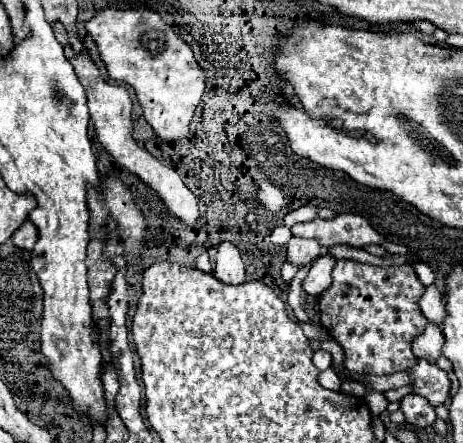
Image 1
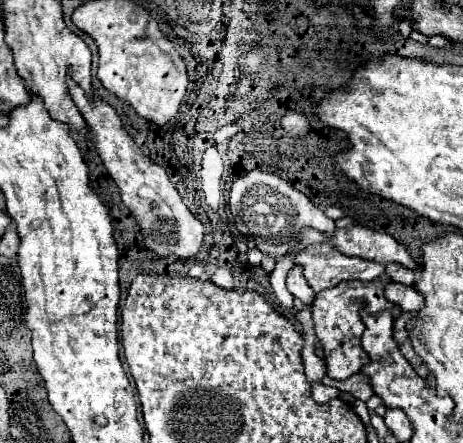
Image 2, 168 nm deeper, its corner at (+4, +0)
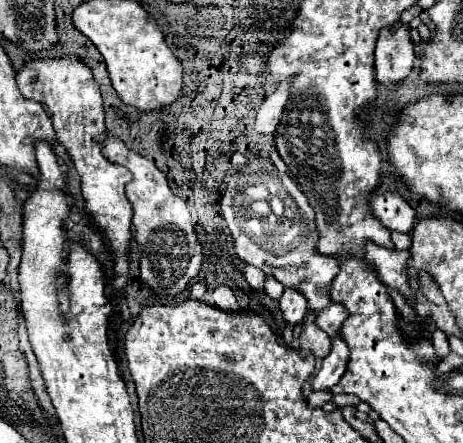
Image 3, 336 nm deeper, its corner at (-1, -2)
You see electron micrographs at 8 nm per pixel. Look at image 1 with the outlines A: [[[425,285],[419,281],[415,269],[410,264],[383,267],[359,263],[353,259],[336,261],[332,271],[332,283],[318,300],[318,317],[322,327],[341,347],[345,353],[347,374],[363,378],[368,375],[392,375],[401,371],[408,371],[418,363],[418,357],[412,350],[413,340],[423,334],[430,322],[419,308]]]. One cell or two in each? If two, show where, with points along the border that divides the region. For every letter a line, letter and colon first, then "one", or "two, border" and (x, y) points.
A: one

